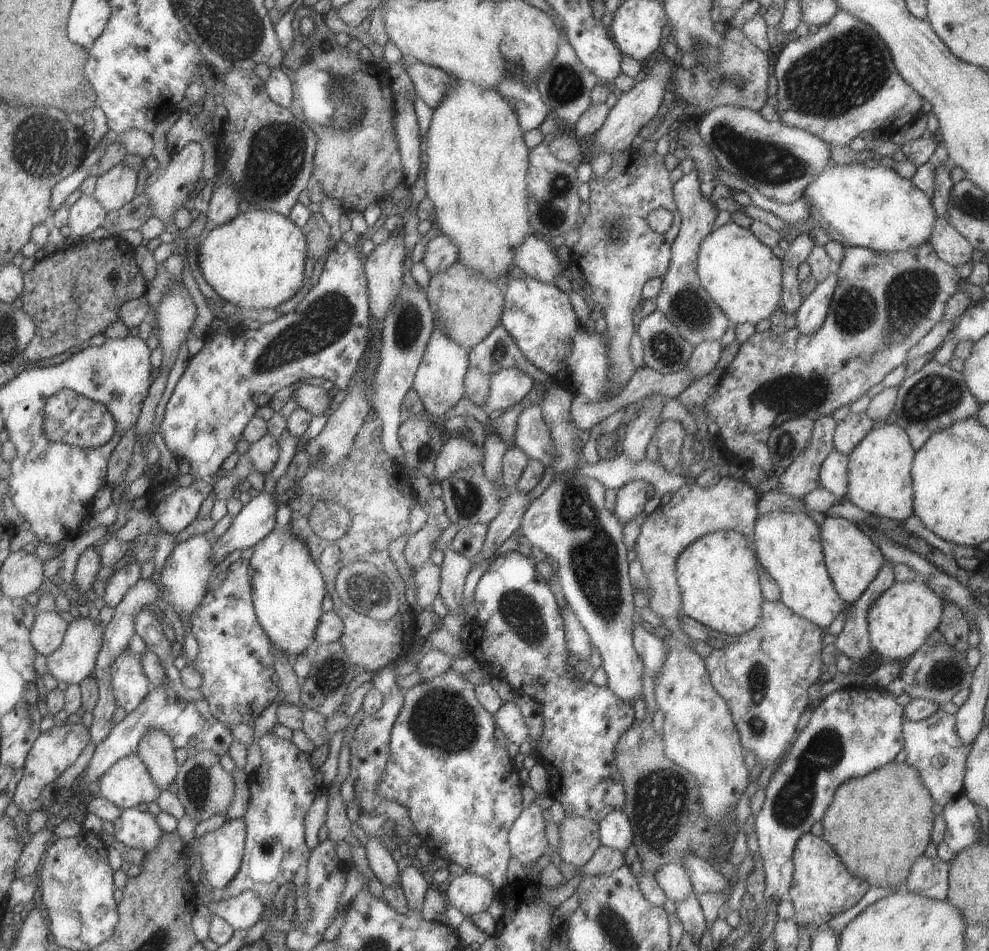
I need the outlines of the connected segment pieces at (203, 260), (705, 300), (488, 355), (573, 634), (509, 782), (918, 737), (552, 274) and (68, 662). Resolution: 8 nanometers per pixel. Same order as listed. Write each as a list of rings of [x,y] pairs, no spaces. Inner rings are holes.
[[[250,207],[246,212],[238,212],[233,220],[229,220],[227,224],[210,227],[207,233],[202,237],[197,247],[197,266],[203,275],[205,282],[213,289],[213,291],[224,301],[233,304],[239,308],[255,309],[258,312],[262,309],[276,309],[280,304],[290,300],[299,292],[299,288],[305,283],[303,281],[304,264],[307,258],[307,242],[302,230],[300,230],[288,217],[281,216],[275,212],[268,212]]]
[[[696,169],[673,183],[673,199],[681,221],[677,237],[671,244],[671,260],[665,276],[661,279],[661,287],[655,302],[656,310],[659,310],[667,320],[671,320],[671,324],[679,330],[679,336],[683,336],[683,340],[689,340],[693,347],[703,340],[720,340],[725,330],[731,326],[727,316],[723,315],[717,304],[701,287],[695,270],[699,244],[709,232],[712,232],[718,213],[715,204],[701,195],[699,185]]]
[[[500,325],[467,352],[468,366],[477,366],[487,377],[503,368],[515,368],[525,372],[533,381],[542,382],[546,378],[543,372],[527,362],[507,330]]]
[[[568,606],[560,610],[560,616],[563,620],[564,642],[565,648],[567,648],[567,654],[569,656],[577,655],[577,662],[589,660],[592,645],[587,637],[587,632],[577,622],[575,614],[571,612],[571,608],[568,608]]]
[[[452,669],[445,670],[442,674],[433,676],[427,682],[419,682],[406,691],[403,691],[403,703],[399,714],[395,718],[395,723],[389,736],[389,759],[386,763],[384,773],[377,782],[377,794],[389,801],[397,802],[407,808],[409,819],[411,820],[415,834],[420,838],[422,845],[432,858],[443,860],[447,864],[457,864],[466,873],[474,873],[485,880],[489,880],[495,892],[500,894],[507,885],[506,869],[510,860],[509,848],[507,848],[507,834],[522,810],[521,790],[522,785],[519,780],[519,769],[515,766],[515,761],[509,758],[505,747],[495,739],[494,718],[489,712],[483,709],[475,697],[474,687],[457,672]]]
[[[942,709],[933,712],[928,718],[918,722],[905,720],[901,716],[901,732],[903,748],[907,757],[904,764],[915,768],[919,780],[927,788],[930,798],[939,806],[945,806],[949,800],[956,798],[962,791],[962,781],[965,775],[965,758],[970,748],[963,746],[955,734],[955,720],[951,714]]]
[[[533,234],[525,236],[523,242],[515,248],[513,264],[516,272],[520,271],[543,284],[555,285],[557,278],[566,272],[550,243]]]
[[[87,618],[69,622],[59,648],[45,656],[47,674],[67,685],[78,684],[92,676],[97,652],[103,640],[103,626]]]

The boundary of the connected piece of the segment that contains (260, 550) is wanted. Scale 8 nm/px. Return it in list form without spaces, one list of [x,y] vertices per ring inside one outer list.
[[[276,527],[263,536],[254,546],[253,555],[248,560],[248,576],[251,584],[252,606],[255,617],[273,648],[285,652],[291,659],[304,654],[305,648],[313,642],[315,628],[321,616],[321,601],[325,596],[323,578],[317,566],[311,560],[305,542],[299,536],[293,536],[286,527]]]

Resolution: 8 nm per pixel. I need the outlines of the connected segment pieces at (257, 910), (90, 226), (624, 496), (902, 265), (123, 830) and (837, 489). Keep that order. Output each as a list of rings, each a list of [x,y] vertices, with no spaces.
[[[247,890],[239,892],[232,898],[211,901],[203,910],[225,920],[233,928],[233,932],[237,932],[237,930],[247,931],[260,920],[264,908],[261,898],[255,892]]]
[[[81,194],[69,207],[66,224],[69,237],[81,240],[89,236],[91,232],[102,227],[106,215],[107,212],[99,206],[95,198]]]
[[[633,480],[615,490],[613,514],[621,525],[627,524],[643,511],[647,502],[647,485],[643,480]]]
[[[928,242],[902,252],[887,253],[865,247],[847,247],[843,260],[837,265],[837,284],[823,324],[809,335],[799,332],[796,327],[789,328],[784,334],[771,333],[770,329],[754,332],[739,346],[737,354],[724,369],[717,390],[703,402],[707,419],[715,420],[719,427],[718,436],[723,440],[723,446],[732,457],[741,459],[742,464],[773,474],[767,446],[757,444],[758,427],[765,428],[763,438],[759,438],[759,442],[765,442],[769,426],[780,426],[798,417],[815,421],[861,398],[891,370],[907,362],[907,350],[939,323],[947,298],[957,292],[961,282],[955,267],[942,262]]]
[[[137,808],[122,809],[113,823],[114,840],[126,847],[147,852],[157,848],[163,832],[155,822],[155,816]]]
[[[831,450],[819,466],[818,486],[839,499],[847,493],[847,455]]]

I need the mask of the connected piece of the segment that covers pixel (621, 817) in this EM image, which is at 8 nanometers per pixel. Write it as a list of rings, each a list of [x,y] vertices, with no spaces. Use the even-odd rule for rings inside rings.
[[[613,810],[599,820],[598,836],[601,845],[624,852],[633,843],[631,822],[622,810]]]

